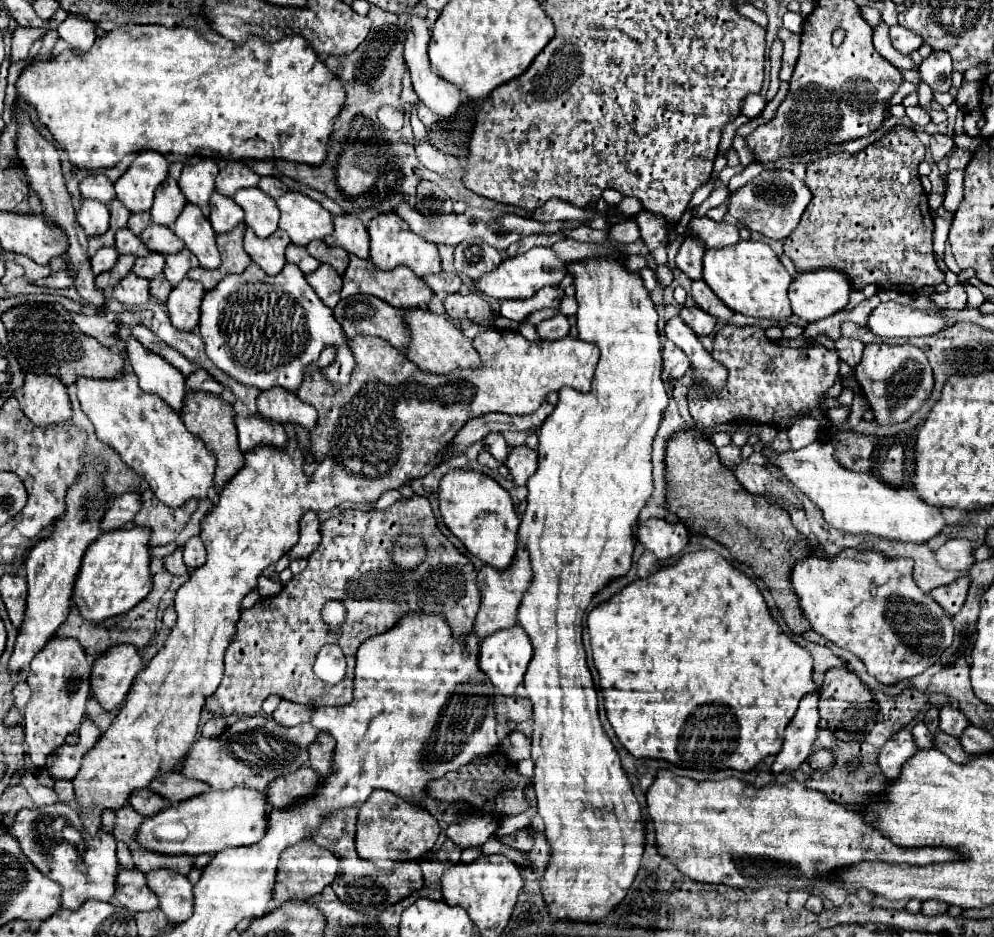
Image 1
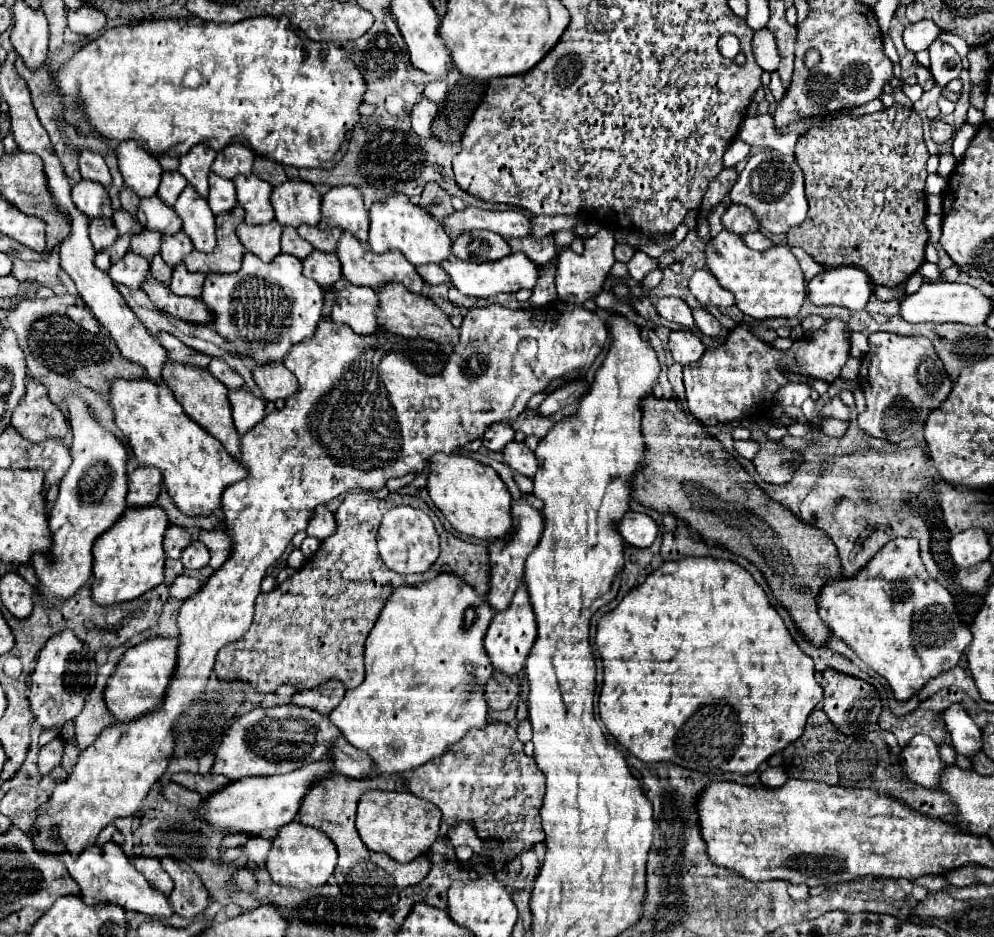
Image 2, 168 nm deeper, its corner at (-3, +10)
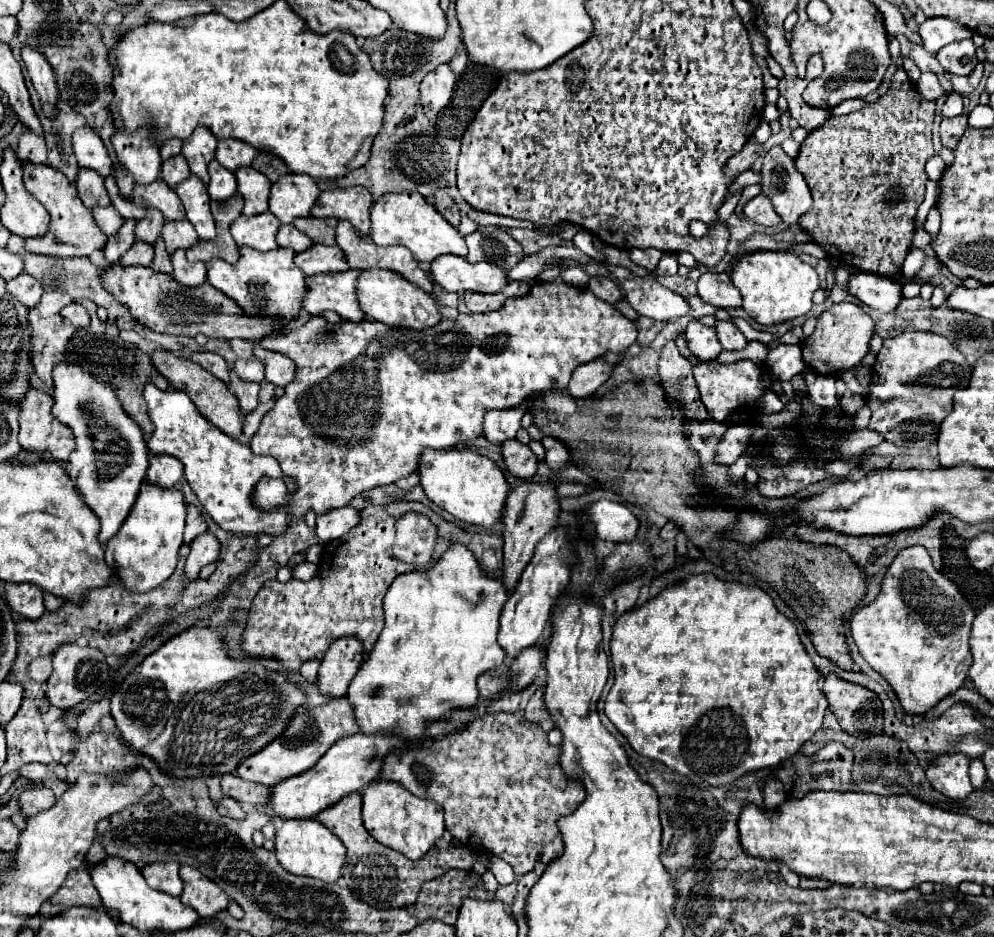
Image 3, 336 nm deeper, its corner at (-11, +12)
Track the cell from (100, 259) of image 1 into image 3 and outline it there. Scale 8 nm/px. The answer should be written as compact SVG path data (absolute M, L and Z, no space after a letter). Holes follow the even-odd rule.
M97 205L97 207L93 209L93 219L95 219L95 223L99 225L99 229L101 229L107 237L115 235L115 231L119 231L119 227L123 225L123 217L119 217L119 213L115 211L113 205L107 205L107 207Z

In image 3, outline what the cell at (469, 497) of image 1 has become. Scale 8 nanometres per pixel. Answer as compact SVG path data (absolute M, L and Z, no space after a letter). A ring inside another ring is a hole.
M423 449L417 463L417 473L421 477L419 483L427 499L433 501L443 511L451 513L453 517L475 525L485 525L485 527L491 527L493 523L499 521L509 493L509 483L503 471L491 459L469 449L465 451Z

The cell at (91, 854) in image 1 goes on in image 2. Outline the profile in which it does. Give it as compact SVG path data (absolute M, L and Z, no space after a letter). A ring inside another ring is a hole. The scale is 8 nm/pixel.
M109 841L105 845L89 845L79 855L71 855L69 851L57 853L57 859L61 859L69 871L69 875L79 883L81 887L81 899L85 903L97 903L97 901L111 901L121 903L123 909L133 909L151 917L171 917L171 905L167 903L167 897L145 881L141 873L135 871L129 857L123 853L123 849Z

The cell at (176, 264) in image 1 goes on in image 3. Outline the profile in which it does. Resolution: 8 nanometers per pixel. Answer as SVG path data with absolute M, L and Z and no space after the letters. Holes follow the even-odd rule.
M165 219L161 237L169 253L173 253L175 249L189 249L189 245L195 245L195 241L199 241L193 225L187 219L177 219L177 221Z

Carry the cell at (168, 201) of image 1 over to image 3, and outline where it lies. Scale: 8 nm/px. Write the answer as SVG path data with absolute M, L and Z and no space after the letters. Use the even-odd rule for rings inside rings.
M179 153L167 161L163 161L161 165L161 179L169 185L169 187L175 187L179 181L187 179L191 175L191 171L187 169L187 161L185 157Z

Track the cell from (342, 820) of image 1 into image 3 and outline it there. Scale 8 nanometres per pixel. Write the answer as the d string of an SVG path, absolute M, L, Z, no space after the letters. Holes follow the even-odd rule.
M351 793L347 797L343 797L341 801L337 801L335 805L323 809L323 813L317 815L317 819L331 829L347 847L347 856L341 877L345 881L345 885L361 895L369 905L377 907L377 909L391 909L391 907L407 907L413 905L419 897L421 885L429 879L435 879L443 873L447 873L449 869L463 869L469 871L475 863L475 855L463 847L463 845L451 845L447 849L439 849L433 847L427 855L423 855L419 861L411 861L405 855L377 843L367 829L363 827L363 819L361 819L361 793Z

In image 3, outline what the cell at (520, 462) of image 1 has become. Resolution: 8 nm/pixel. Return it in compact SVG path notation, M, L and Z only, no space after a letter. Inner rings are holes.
M511 439L511 441L505 441L501 445L501 449L503 449L505 467L511 475L515 475L519 479L531 479L535 475L539 461L527 445L519 443L517 439Z

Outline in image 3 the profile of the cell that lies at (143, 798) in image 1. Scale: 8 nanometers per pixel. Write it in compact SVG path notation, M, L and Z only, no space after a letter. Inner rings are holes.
M225 797L221 803L219 803L219 813L223 815L223 817L231 817L231 819L245 819L245 811L243 811L243 807L235 801L235 799L231 799L231 797Z

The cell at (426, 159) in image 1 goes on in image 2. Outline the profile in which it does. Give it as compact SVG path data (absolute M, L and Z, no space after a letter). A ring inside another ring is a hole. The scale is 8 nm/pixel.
M423 97L411 111L411 123L413 123L413 131L421 137L421 139L431 139L431 121L437 115L437 105L433 101L429 101L427 97Z

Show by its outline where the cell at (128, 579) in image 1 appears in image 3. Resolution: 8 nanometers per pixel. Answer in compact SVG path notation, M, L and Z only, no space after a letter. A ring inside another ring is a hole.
M141 485L139 497L123 521L121 529L105 545L105 561L111 565L125 589L143 593L159 587L169 579L177 567L179 547L183 543L187 505L183 493L175 487L155 489L155 485Z

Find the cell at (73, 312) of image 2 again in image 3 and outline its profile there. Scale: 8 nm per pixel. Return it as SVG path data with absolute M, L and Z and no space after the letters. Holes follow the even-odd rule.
M69 303L69 305L63 307L59 313L61 313L63 319L69 319L75 327L85 327L85 325L89 325L89 321L91 321L87 309L85 309L81 303Z

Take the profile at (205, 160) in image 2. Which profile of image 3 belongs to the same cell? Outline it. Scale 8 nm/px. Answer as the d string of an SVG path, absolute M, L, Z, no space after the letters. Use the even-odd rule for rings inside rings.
M197 127L191 133L191 137L183 141L183 147L181 147L181 153L185 155L191 173L197 175L205 185L209 181L207 163L215 157L215 149L217 149L217 139L207 127Z

